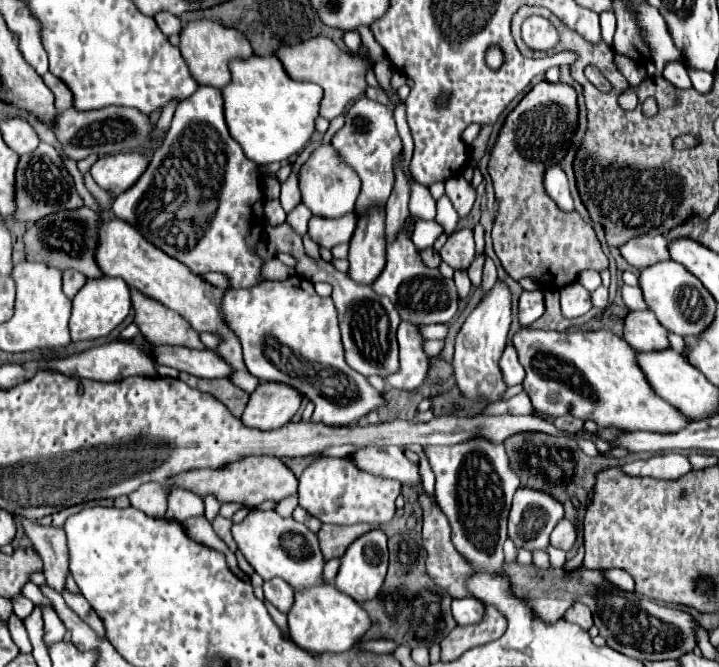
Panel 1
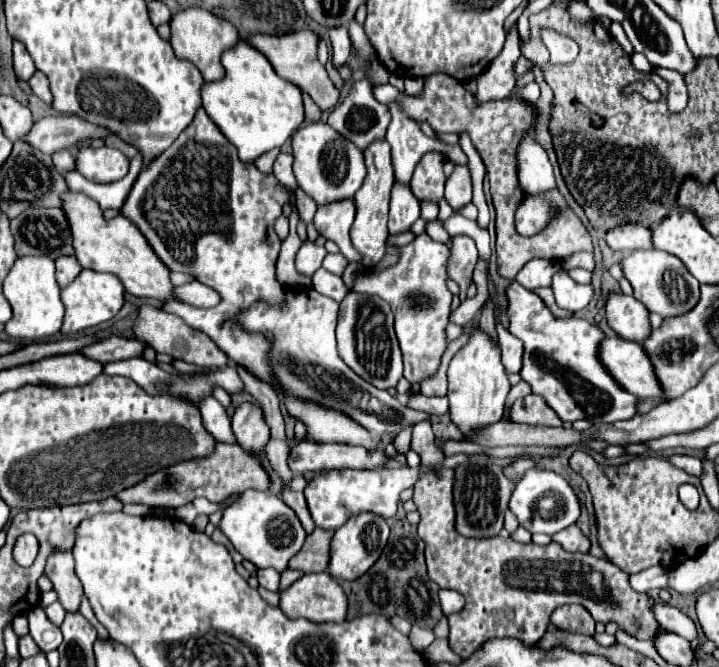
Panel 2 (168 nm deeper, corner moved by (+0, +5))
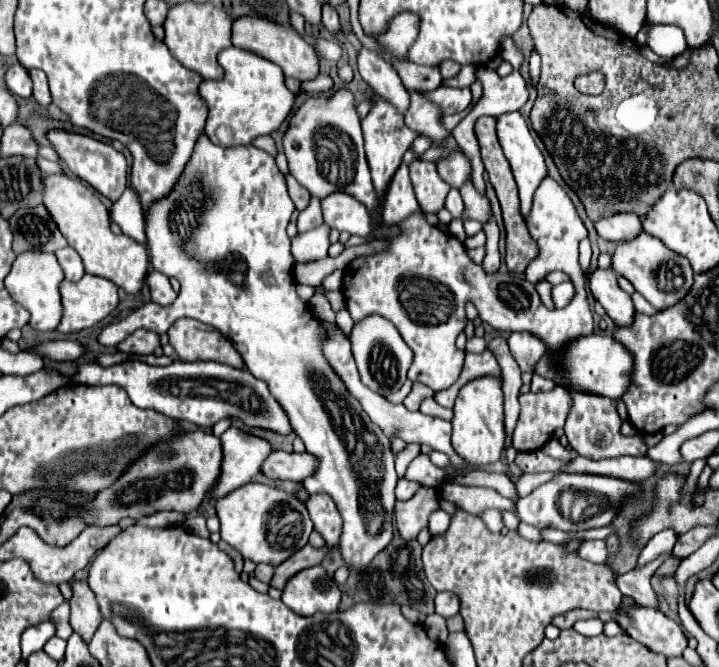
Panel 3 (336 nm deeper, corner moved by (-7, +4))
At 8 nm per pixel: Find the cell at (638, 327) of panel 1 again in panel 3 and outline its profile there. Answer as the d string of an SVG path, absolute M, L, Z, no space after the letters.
M597 268L589 280L591 280L591 292L595 300L601 302L607 316L619 328L629 328L635 320L635 306L631 296L619 288L615 272Z

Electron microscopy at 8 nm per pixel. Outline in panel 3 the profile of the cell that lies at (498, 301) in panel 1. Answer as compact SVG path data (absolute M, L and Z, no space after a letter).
M479 376L459 390L453 406L453 444L455 452L471 464L491 464L499 460L505 442L503 390L497 376Z

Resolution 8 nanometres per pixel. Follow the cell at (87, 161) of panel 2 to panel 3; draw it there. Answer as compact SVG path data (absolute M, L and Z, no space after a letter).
M53 130L53 132L47 134L47 138L51 140L53 148L61 156L61 160L67 164L67 168L75 176L79 176L81 180L91 184L99 194L107 196L111 202L117 200L123 194L123 190L127 186L127 160L111 144L103 144L103 142L97 142L89 136L69 134L69 132L63 132L63 130Z

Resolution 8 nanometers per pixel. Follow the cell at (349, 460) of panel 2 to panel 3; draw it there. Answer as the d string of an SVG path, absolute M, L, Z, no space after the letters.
M275 450L271 456L263 462L263 474L273 480L293 480L303 482L307 476L313 476L317 472L319 460L309 452L283 452Z

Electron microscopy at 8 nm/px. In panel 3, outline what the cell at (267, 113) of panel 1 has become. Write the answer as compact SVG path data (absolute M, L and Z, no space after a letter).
M227 48L219 54L219 64L225 70L223 80L203 80L199 94L209 106L207 136L224 148L247 146L259 136L273 134L295 110L295 94L285 86L281 68L257 54L241 48Z

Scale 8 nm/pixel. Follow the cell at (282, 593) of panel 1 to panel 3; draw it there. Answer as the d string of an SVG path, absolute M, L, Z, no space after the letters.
M257 564L257 568L255 568L255 578L259 578L261 582L269 584L273 574L275 574L275 568L271 564Z

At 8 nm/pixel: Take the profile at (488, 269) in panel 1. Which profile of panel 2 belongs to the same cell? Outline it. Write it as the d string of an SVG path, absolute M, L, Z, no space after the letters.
M486 305L480 317L480 329L492 337L492 341L498 341L496 337L496 325L494 325L494 315L492 315L492 305Z

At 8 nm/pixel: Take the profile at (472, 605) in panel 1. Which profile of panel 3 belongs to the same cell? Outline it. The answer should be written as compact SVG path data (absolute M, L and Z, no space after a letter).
M439 592L435 598L435 612L443 618L455 616L459 612L459 606L461 606L459 596L453 592Z

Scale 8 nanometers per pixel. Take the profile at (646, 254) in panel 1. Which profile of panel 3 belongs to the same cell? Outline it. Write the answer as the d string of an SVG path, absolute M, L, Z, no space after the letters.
M623 212L619 216L605 216L605 220L599 220L595 224L595 230L605 240L627 242L637 238L643 232L643 226L637 216L631 216L631 212Z

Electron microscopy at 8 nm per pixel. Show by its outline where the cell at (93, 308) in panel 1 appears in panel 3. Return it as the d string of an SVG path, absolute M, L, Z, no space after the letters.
M85 274L79 282L61 284L63 298L63 320L59 332L79 332L95 326L109 316L119 304L119 288L105 278Z

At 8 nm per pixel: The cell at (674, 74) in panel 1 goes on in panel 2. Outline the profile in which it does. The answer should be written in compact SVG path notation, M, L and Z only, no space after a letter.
M660 71L660 77L668 81L668 107L670 111L682 111L684 105L688 103L688 93L686 93L686 83L684 77L676 71Z

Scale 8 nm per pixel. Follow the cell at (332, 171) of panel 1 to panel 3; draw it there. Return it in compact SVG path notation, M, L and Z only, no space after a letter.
M339 90L327 100L309 98L299 110L295 110L291 114L289 122L291 124L289 124L289 130L285 132L283 148L285 148L287 160L289 160L291 176L295 176L297 182L301 186L305 186L311 192L311 196L315 196L319 200L323 200L325 196L329 196L333 192L345 192L345 194L351 194L353 198L357 198L359 202L363 202L369 212L375 210L377 200L375 200L375 190L373 190L373 182L371 182L371 174L369 174L369 166L367 166L367 158L365 158L365 150L363 150L361 120L353 106L353 94L349 90Z

